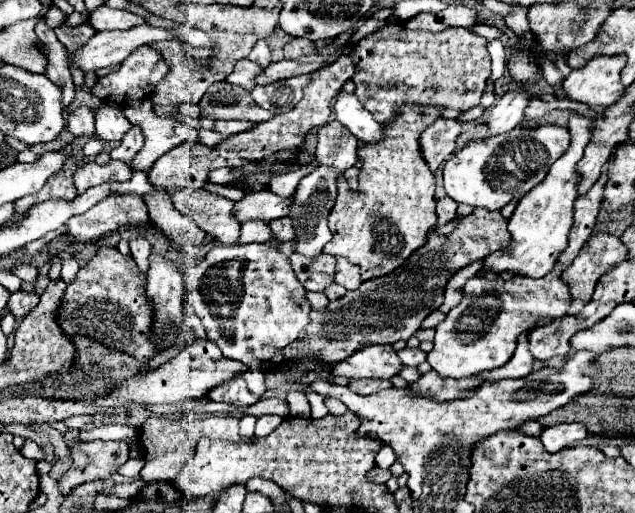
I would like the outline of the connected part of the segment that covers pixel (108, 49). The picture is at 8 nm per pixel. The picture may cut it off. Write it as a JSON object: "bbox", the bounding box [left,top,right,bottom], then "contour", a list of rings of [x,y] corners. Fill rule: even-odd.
{"bbox":[72,24,180,72],"contour":[[[140,24],[130,30],[106,30],[96,32],[86,46],[82,46],[72,62],[84,72],[96,72],[98,68],[122,64],[130,52],[140,46],[162,42],[162,40],[180,40],[178,30],[154,28],[150,24]]]}

